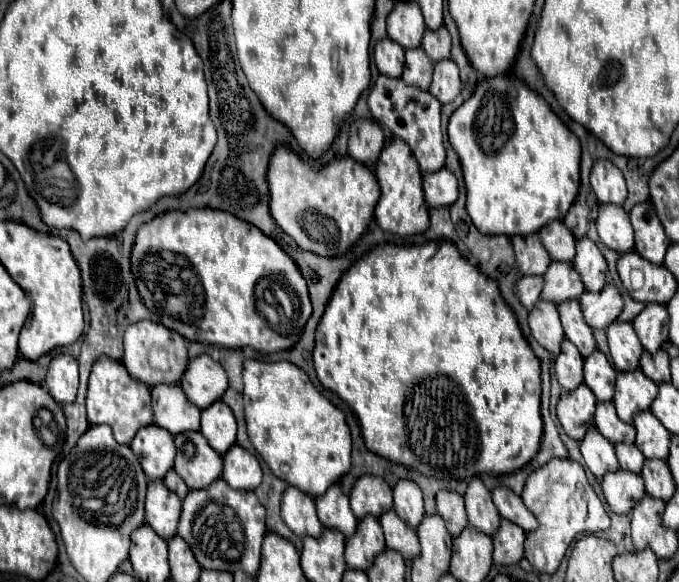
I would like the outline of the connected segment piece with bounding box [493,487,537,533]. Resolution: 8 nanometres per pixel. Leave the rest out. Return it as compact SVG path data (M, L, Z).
M497 487L493 491L493 503L497 505L497 511L501 513L503 519L519 525L525 533L537 529L537 519L533 517L533 513L529 513L521 501L521 497L517 497L511 489L507 487Z

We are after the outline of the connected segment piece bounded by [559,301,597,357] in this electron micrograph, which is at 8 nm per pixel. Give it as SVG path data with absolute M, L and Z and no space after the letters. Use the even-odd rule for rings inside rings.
M565 301L559 305L559 315L561 315L561 323L565 329L565 337L575 343L575 347L579 349L579 353L583 357L589 357L595 349L595 337L593 337L593 329L585 323L579 301Z

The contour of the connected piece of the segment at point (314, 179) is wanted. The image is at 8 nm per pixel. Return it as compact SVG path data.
M281 147L269 161L271 217L305 251L321 257L343 255L365 233L373 219L373 209L380 198L380 188L373 173L351 157L333 159L321 169L303 163L291 149Z

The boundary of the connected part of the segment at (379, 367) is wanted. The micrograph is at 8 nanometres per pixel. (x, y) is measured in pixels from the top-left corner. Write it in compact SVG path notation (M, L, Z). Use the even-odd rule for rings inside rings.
M431 241L425 245L399 247L399 245L377 245L365 257L361 257L337 283L333 297L319 321L315 333L315 349L313 349L315 371L319 381L335 391L345 403L353 407L359 417L361 433L365 439L365 447L379 457L385 457L393 463L417 469L419 473L435 479L455 479L469 481L479 477L481 473L489 475L507 475L517 469L523 469L539 451L541 435L543 435L543 419L541 419L541 367L539 359L533 353L531 345L523 337L517 317L511 307L503 301L497 283L485 277L475 265L471 265L457 247L449 241Z

